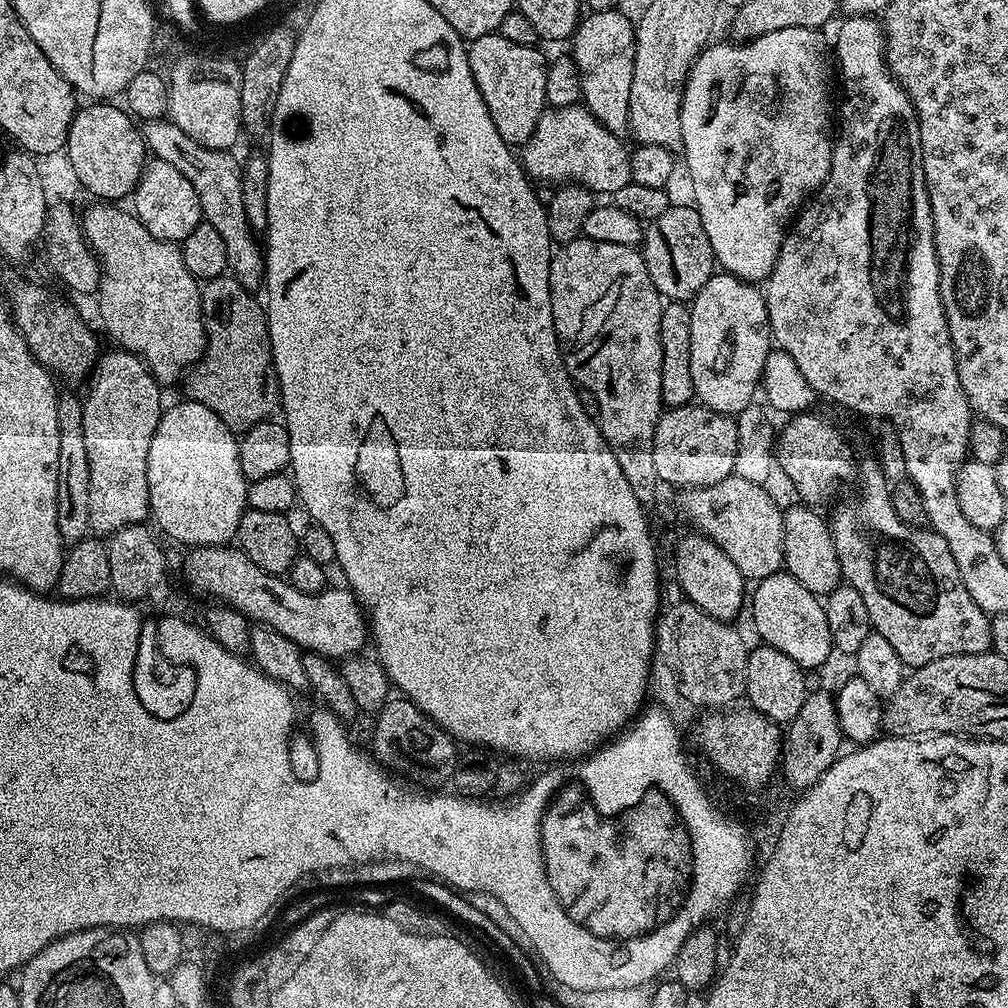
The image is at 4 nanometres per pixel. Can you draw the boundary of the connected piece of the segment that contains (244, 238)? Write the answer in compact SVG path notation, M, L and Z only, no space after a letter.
M168 118L147 121L143 125L142 135L145 149L155 159L170 162L174 170L182 170L182 174L190 178L190 186L194 186L198 194L203 219L218 230L226 245L231 275L243 288L256 290L256 287L261 287L264 284L264 252L261 241L260 244L256 241L259 240L257 233L253 232L250 222L246 222L246 206L242 206L241 161L236 161L231 151L204 148Z

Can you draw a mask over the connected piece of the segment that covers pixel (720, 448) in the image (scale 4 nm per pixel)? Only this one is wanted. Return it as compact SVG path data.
M685 406L682 408L667 409L667 411L665 411L660 417L658 430L654 430L654 466L658 469L658 478L665 485L673 484L674 487L680 488L679 490L687 490L690 488L709 488L718 482L722 482L727 476L733 475L735 470L735 454L738 452L738 432L739 426L737 421L733 419L731 415L722 412L715 412L714 410L710 410L703 406Z

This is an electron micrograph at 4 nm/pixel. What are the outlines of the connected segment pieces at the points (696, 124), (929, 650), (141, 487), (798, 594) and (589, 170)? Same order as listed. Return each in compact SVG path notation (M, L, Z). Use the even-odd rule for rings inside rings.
M787 28L786 30L774 30L770 34L762 34L754 36L750 40L743 42L731 42L732 44L716 44L709 43L708 47L701 52L699 58L694 61L692 68L688 71L688 81L684 83L684 97L682 98L682 153L684 152L684 160L682 156L682 164L688 167L688 180L692 183L692 199L691 203L701 216L702 226L705 227L706 238L710 240L710 246L713 247L715 263L719 265L723 271L729 272L730 275L736 276L739 280L749 282L767 281L768 275L772 273L772 268L776 264L776 259L780 253L780 247L784 241L786 233L789 231L790 225L793 223L794 217L809 203L810 198L815 197L820 191L820 187L826 182L828 171L832 165L832 145L834 143L834 116L828 113L828 60L830 64L830 56L824 53L824 40L820 37L821 33L814 28Z
M868 484L864 488L861 500L844 500L832 512L830 527L834 540L834 550L838 554L840 575L851 587L856 588L869 611L871 627L898 654L906 666L921 668L923 664L934 662L938 658L957 656L958 654L978 654L992 648L992 621L989 613L984 612L966 590L946 546L946 538L924 528L911 528L900 521L885 485Z
M105 351L91 373L92 389L83 397L82 430L85 431L86 457L89 459L89 522L96 534L113 534L130 524L144 524L150 511L147 490L147 454L158 428L162 405L161 385L157 384L147 364L134 352Z
M781 570L772 576L767 576L755 585L756 593L750 596L750 612L752 608L752 624L756 627L756 632L761 637L763 643L768 644L774 650L782 650L794 662L798 662L801 668L811 670L811 668L820 668L828 660L828 655L834 652L830 626L827 625L827 614L825 605L817 593L812 592L802 582L798 582L787 571Z
M583 103L565 108L545 110L534 126L534 134L522 145L524 171L533 181L549 180L552 186L569 182L588 189L593 194L611 194L632 183L630 148L615 136ZM524 152L524 156L523 156Z

